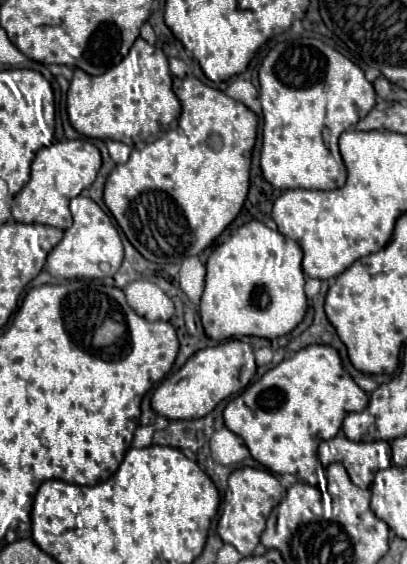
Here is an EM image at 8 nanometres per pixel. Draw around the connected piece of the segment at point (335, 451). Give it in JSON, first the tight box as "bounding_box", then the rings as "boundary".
{"bounding_box":[318,434,391,488],"boundary":[[[338,434],[336,438],[321,441],[318,458],[324,467],[333,462],[342,462],[350,480],[358,488],[370,488],[372,478],[379,470],[391,466],[391,448],[386,441],[352,442]]]}

